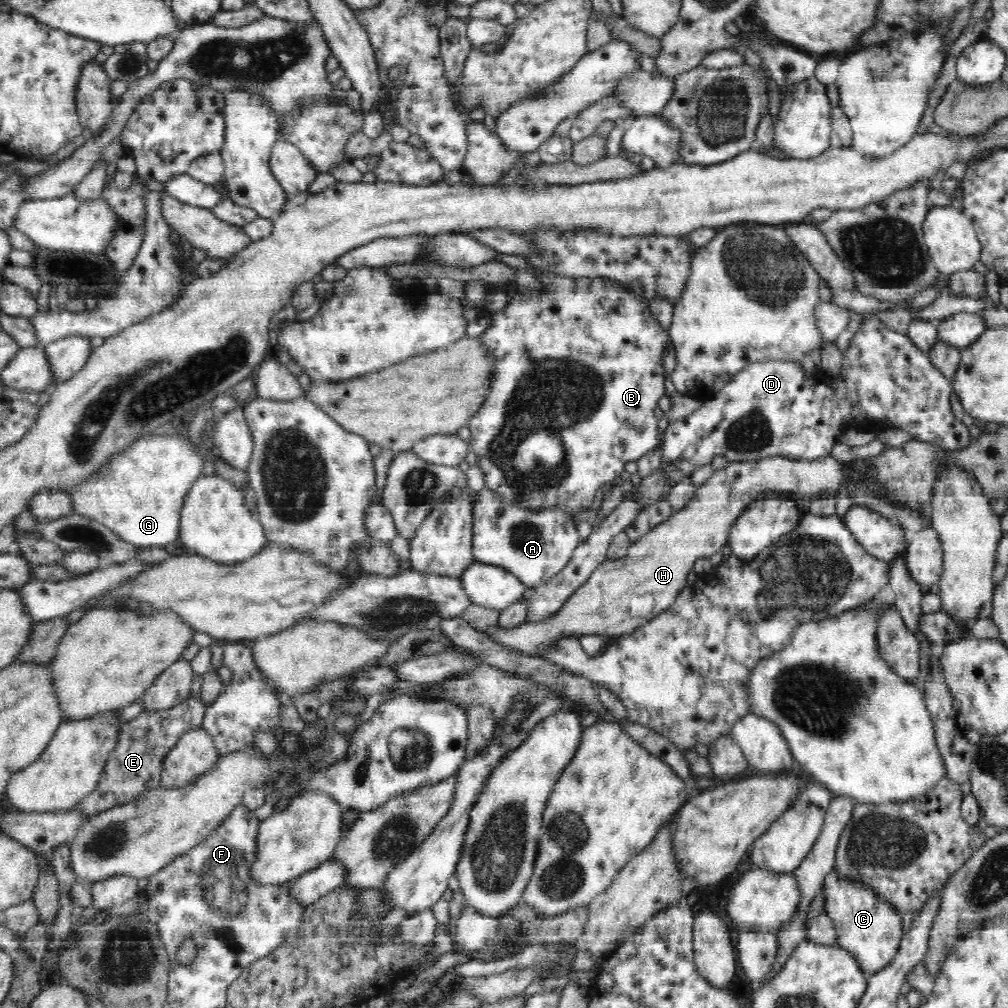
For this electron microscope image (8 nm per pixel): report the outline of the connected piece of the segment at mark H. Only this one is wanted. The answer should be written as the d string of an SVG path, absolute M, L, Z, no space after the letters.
M828 455L816 460L788 459L784 456L775 458L756 459L754 462L732 462L728 466L716 469L706 483L695 490L694 498L687 502L684 508L678 509L669 516L662 524L651 529L637 541L629 546L625 556L619 559L606 559L597 566L592 574L586 579L586 584L576 589L574 596L566 600L566 604L556 616L544 620L544 622L525 622L516 628L494 627L488 634L490 639L503 644L528 657L540 657L543 649L552 647L563 637L580 637L594 634L606 637L620 637L631 635L640 626L656 618L660 612L666 612L668 607L676 602L676 598L686 588L686 576L693 576L693 566L700 559L710 558L721 552L721 548L728 544L729 532L736 519L752 501L761 494L782 495L792 500L802 498L814 498L820 492L830 492L846 482L846 468L842 463Z

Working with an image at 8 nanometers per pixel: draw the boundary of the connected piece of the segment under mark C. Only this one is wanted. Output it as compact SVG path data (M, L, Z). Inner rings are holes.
M836 868L825 876L821 893L825 898L825 912L835 924L838 946L852 954L852 958L856 959L866 976L890 964L899 950L904 934L900 913L894 907L888 906L888 903L881 902L880 898L876 898L876 893L864 887L864 883L840 878Z

